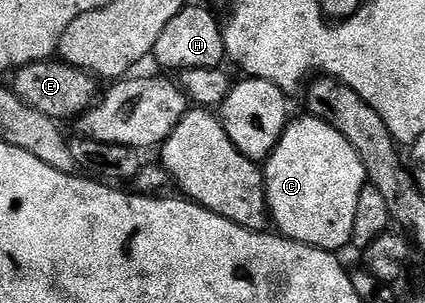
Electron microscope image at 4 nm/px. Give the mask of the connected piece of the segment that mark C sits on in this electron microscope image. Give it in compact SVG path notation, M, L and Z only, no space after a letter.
M312 116L304 117L294 117L286 125L273 153L264 159L267 210L271 215L272 225L273 222L277 225L274 226L276 233L281 237L314 246L320 250L341 252L341 249L345 245L348 247L353 240L353 224L359 192L367 185L365 169L355 148L351 148L349 141L334 126L329 126L323 120Z

